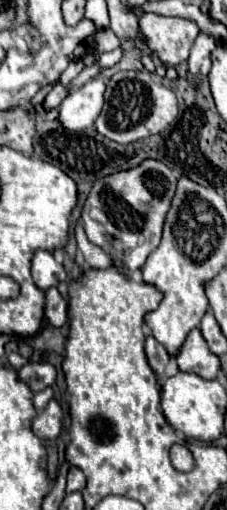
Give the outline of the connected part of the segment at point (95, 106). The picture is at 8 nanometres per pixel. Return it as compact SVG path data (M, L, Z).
M94 78L92 82L86 82L82 88L68 94L60 104L60 122L70 132L90 128L104 104L104 90L106 84L100 78Z

